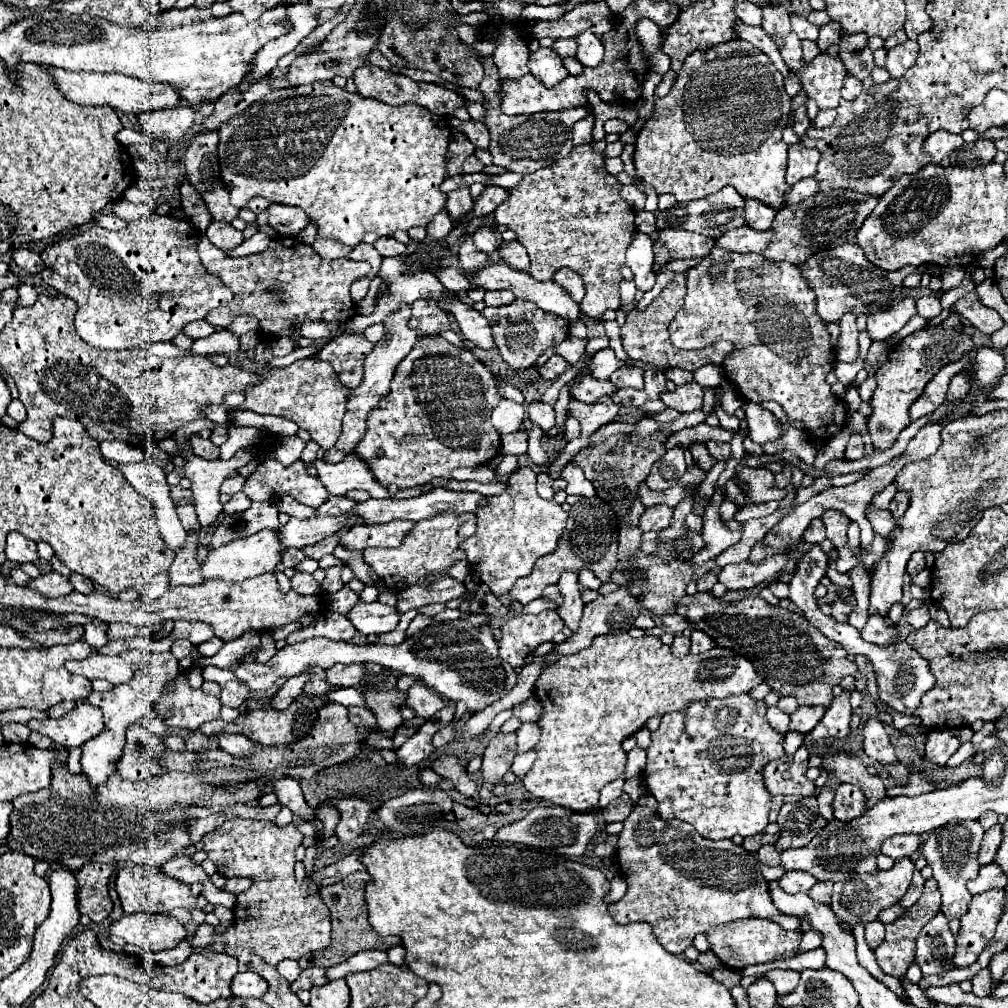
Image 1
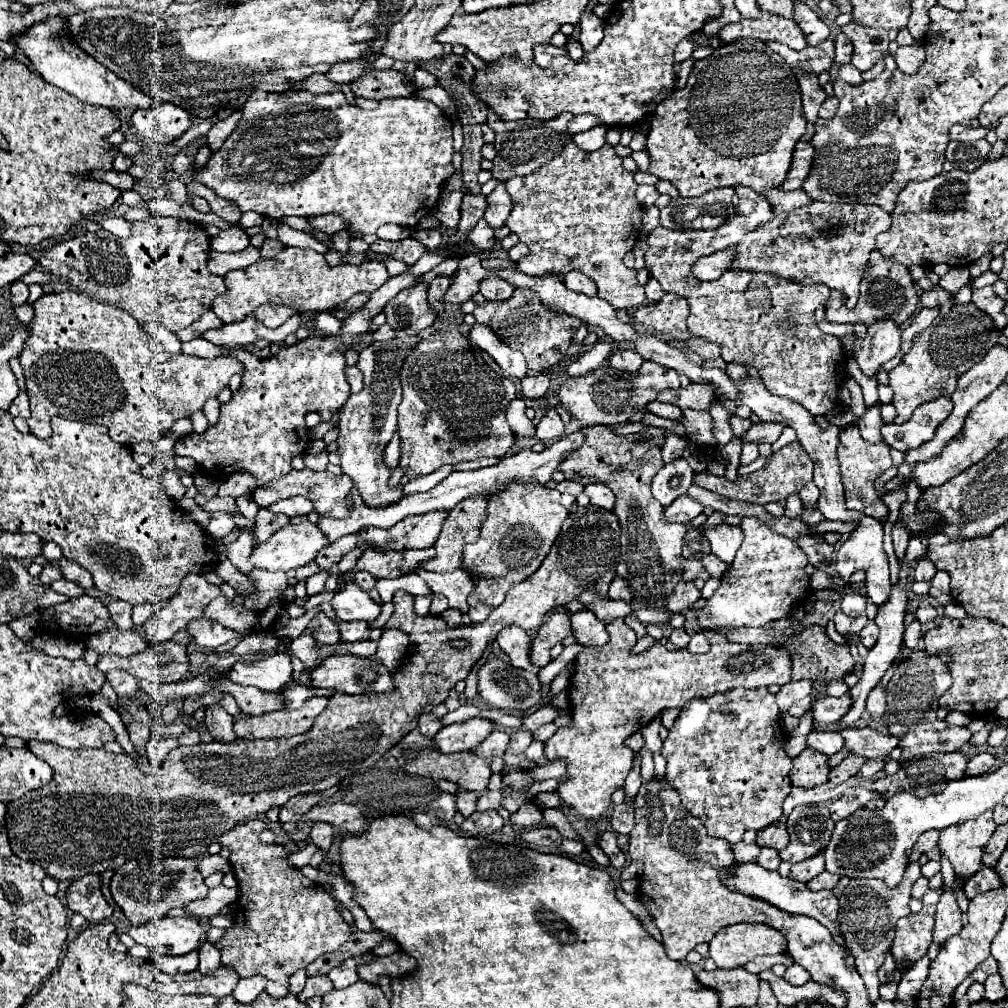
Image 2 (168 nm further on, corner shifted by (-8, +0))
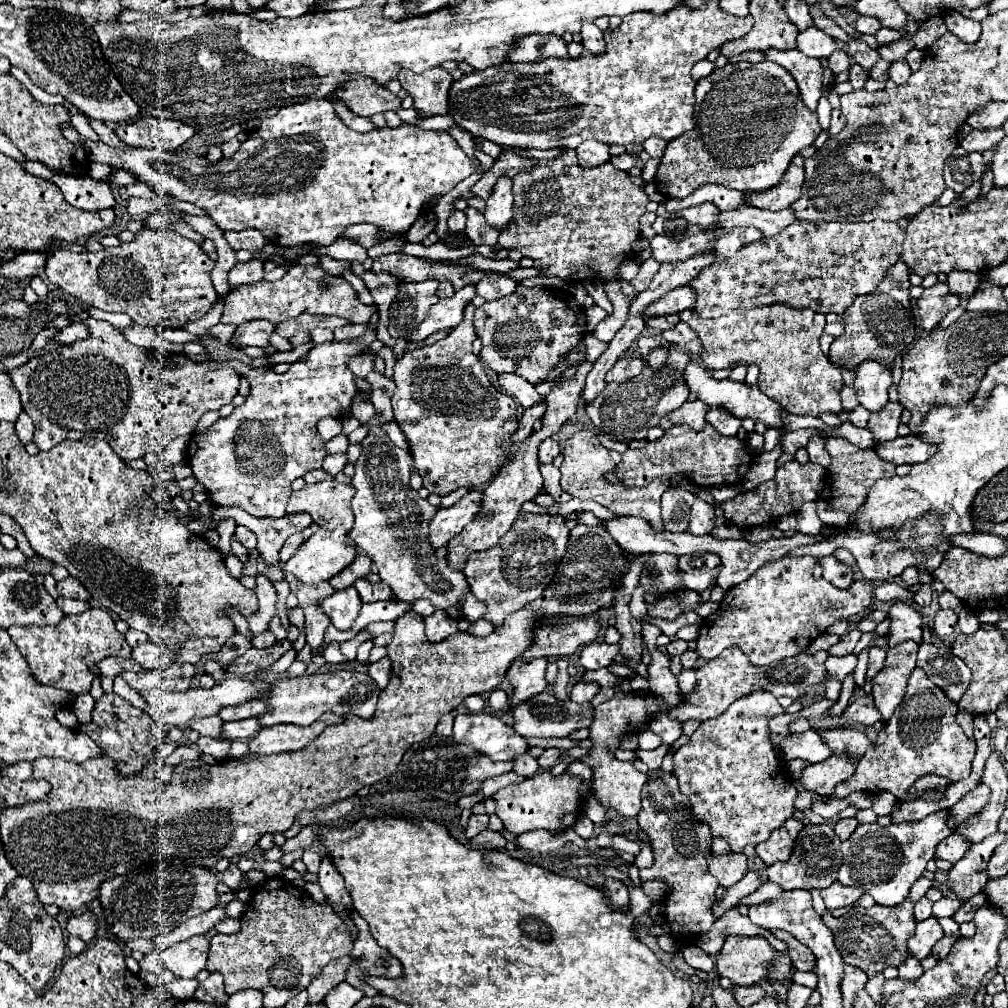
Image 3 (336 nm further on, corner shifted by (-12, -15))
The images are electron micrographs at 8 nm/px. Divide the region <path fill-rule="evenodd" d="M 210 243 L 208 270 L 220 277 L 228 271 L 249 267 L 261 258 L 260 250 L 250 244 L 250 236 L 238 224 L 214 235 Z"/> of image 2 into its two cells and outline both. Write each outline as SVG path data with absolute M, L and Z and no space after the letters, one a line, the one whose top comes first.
M234 225L226 228L211 238L211 250L216 252L241 252L250 244L250 236L246 235L245 228Z
M248 245L241 252L226 253L211 250L208 258L208 270L220 277L225 277L228 271L249 267L261 258L261 252L257 247Z

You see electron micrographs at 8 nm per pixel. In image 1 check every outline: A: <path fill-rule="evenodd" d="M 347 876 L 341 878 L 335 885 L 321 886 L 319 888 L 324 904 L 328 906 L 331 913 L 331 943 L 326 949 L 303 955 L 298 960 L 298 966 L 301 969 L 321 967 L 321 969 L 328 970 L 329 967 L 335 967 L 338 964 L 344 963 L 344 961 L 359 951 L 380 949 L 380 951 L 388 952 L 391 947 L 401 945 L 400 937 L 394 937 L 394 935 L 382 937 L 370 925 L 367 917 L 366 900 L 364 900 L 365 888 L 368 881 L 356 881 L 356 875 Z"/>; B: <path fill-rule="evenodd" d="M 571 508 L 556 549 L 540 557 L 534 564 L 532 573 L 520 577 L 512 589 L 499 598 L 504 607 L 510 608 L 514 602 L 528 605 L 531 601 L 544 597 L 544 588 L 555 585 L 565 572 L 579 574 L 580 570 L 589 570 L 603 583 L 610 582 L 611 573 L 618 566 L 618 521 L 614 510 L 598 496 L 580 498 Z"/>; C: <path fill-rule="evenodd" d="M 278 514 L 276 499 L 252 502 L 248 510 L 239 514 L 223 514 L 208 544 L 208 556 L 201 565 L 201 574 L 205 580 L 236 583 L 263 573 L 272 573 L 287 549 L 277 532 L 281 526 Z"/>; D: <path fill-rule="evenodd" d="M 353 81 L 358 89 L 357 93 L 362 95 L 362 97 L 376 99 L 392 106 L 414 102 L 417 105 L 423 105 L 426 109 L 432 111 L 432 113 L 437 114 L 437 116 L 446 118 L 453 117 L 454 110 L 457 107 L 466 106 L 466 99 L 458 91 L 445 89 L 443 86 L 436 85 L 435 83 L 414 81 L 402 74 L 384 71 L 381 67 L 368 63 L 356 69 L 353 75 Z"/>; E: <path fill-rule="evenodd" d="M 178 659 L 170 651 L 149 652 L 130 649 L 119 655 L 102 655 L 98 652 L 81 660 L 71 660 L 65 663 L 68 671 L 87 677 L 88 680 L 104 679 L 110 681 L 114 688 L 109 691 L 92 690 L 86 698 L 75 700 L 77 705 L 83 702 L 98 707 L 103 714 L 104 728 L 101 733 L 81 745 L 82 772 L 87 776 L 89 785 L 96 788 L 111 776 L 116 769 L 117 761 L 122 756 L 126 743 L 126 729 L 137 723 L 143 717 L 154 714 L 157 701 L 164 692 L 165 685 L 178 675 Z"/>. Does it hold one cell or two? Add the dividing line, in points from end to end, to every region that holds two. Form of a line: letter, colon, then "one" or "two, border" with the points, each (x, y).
A: one
B: one
C: two, border (276, 530), (264, 528), (243, 538), (209, 548)
D: one
E: two, border (151, 652), (147, 662), (129, 679), (114, 686)

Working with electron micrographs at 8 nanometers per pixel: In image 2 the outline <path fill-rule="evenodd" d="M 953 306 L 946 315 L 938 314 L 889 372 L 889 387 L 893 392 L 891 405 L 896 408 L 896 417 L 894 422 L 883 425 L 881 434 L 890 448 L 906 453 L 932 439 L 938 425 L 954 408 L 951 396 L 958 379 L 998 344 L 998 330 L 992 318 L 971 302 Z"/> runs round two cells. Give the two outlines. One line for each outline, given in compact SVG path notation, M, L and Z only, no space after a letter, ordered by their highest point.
M971 302L953 306L946 315L938 314L933 324L914 339L912 349L889 372L889 387L893 392L891 405L896 408L894 423L906 423L916 407L924 402L942 396L951 397L962 374L998 344L998 330L992 318Z
M937 397L936 399L916 407L914 415L906 423L887 423L881 428L883 441L890 448L904 453L916 449L929 439L932 439L941 421L947 419L954 408L951 397Z

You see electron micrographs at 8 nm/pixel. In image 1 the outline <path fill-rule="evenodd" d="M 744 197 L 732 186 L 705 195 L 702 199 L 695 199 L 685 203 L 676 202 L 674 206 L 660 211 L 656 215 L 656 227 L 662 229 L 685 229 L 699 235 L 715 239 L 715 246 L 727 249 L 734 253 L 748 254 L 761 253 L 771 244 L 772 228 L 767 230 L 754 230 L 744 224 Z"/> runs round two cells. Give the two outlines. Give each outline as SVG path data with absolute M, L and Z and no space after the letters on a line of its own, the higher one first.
M725 186L722 189L705 195L702 199L695 199L685 203L676 202L674 206L660 211L656 215L656 227L662 229L685 229L699 235L705 235L712 239L719 239L729 229L745 226L744 224L744 197L732 186Z
M742 226L723 233L715 240L715 246L740 254L761 253L771 244L772 237L772 228L754 230L752 227Z

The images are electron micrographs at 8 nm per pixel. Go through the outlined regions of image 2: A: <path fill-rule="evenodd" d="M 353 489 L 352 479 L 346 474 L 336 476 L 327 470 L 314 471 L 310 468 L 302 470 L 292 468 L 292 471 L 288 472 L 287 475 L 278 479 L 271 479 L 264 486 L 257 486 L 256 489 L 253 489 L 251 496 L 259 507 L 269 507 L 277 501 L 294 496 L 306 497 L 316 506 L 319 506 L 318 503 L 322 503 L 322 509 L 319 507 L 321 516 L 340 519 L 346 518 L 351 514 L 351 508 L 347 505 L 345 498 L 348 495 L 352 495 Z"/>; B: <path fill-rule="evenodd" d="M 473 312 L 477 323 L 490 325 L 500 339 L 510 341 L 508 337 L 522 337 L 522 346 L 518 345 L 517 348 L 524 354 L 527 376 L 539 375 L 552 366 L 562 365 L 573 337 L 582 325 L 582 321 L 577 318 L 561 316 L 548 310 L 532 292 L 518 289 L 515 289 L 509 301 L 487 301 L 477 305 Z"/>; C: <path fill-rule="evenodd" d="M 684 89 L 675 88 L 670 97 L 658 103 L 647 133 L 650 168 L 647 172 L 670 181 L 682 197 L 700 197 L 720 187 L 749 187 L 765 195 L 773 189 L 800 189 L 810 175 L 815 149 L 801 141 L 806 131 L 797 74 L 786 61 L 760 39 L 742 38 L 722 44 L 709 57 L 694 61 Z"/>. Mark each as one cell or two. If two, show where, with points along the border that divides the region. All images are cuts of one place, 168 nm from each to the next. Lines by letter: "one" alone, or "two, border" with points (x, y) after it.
A: one
B: one
C: two, border (799, 139), (795, 144), (789, 170), (781, 187)

